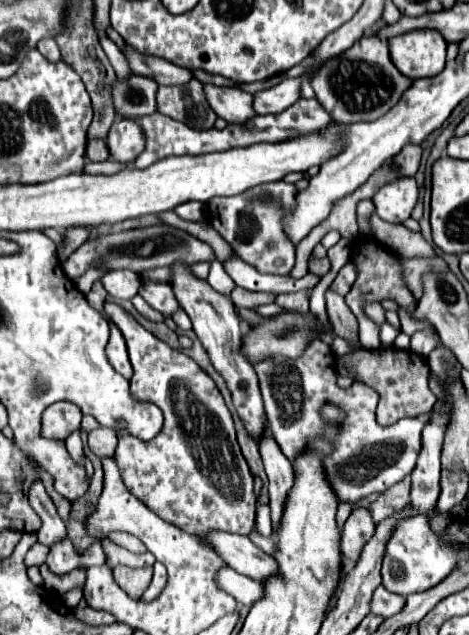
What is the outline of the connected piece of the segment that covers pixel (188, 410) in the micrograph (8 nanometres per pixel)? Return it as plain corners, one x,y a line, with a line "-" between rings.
111,300
103,302
105,314
111,322
121,330
129,360
133,366
133,378
131,378
131,394
137,400
153,402
161,408
165,416
163,430
151,440
141,442
129,434
121,434
121,440
115,450
115,458
121,470
121,476
125,480
125,486
141,500
145,502
153,512
157,512
163,520
169,520
177,528
203,536
213,530
219,532
231,532
231,534
243,534
249,536
255,526
255,490
253,490
253,476
249,472
249,466
241,454
241,448
235,438
233,418
227,410
223,396
219,394
215,382
191,360
187,354
171,348
169,344
161,342
153,334
149,334
145,328
137,324
137,320
125,312
121,306
113,304

